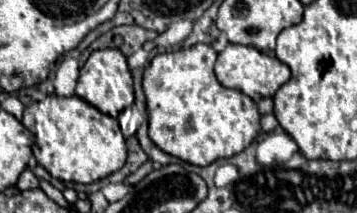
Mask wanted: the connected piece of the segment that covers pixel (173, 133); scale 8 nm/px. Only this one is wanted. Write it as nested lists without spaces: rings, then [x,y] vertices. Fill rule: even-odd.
[[[195,44],[157,54],[143,72],[149,138],[165,154],[195,166],[209,166],[215,160],[239,154],[261,132],[255,102],[243,92],[223,88],[217,82],[213,74],[215,60],[217,52],[209,44]]]

